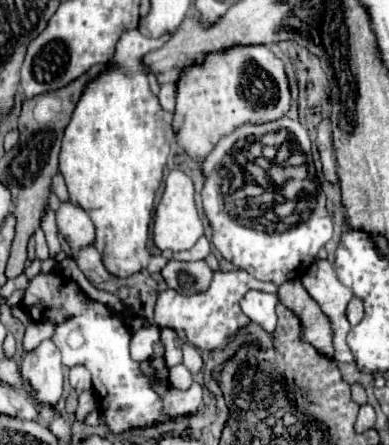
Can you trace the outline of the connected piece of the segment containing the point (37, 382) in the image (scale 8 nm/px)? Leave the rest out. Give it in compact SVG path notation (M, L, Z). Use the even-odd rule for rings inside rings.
M48 338L22 360L22 376L38 388L38 402L56 404L62 396L64 370L56 344Z

